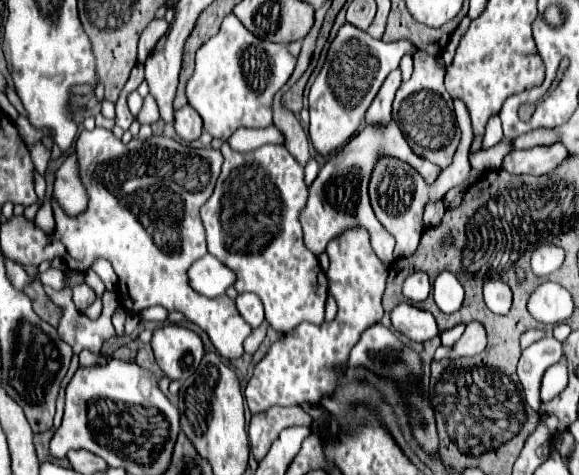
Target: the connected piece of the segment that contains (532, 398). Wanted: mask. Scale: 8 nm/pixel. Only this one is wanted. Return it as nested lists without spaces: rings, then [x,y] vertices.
[[[546,336],[526,350],[522,350],[522,358],[518,362],[518,378],[524,386],[526,402],[538,410],[542,400],[538,398],[538,390],[542,384],[542,374],[554,366],[562,358],[562,342],[554,336]]]

